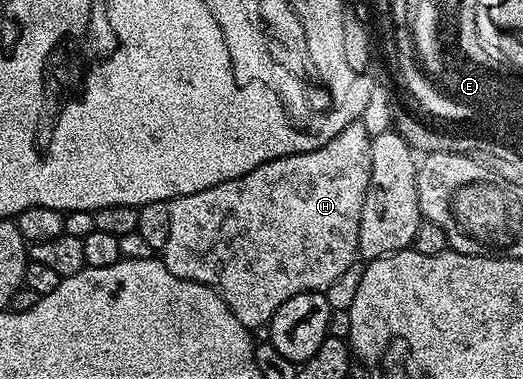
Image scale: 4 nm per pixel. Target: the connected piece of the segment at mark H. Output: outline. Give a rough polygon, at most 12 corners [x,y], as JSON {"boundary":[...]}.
{"boundary":[[373,136],[168,201],[163,259],[244,328],[358,259]]}

